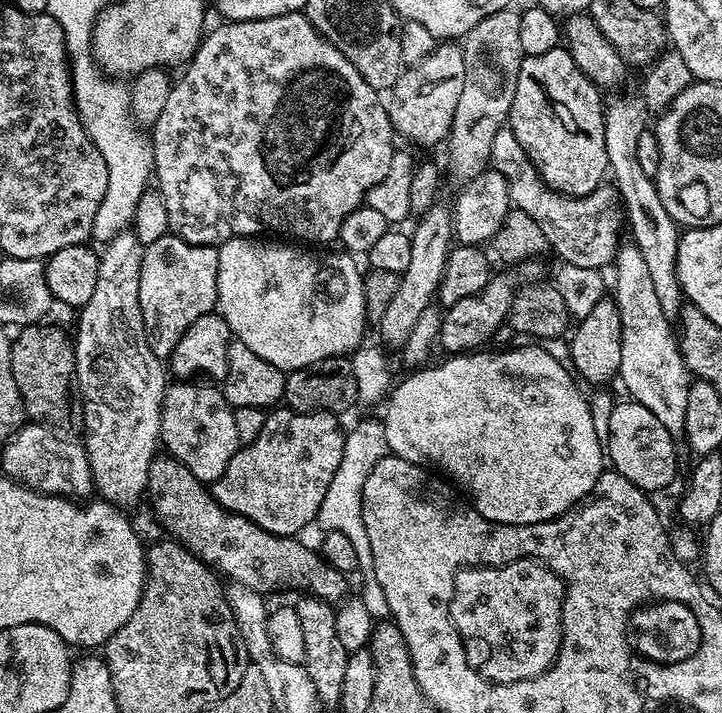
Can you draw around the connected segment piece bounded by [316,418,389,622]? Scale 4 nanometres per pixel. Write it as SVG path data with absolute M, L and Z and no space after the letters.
M383 419L360 420L352 429L349 427L344 438L342 462L338 462L338 470L334 474L334 482L330 482L330 486L326 490L326 498L322 498L322 506L316 515L316 520L318 524L321 524L321 529L324 532L346 534L346 539L354 545L357 555L358 572L359 575L364 575L364 592L361 591L358 597L366 604L366 609L372 615L373 621L376 622L384 622L389 619L388 603L386 602L386 594L382 594L382 586L378 586L376 575L372 573L374 570L374 558L370 554L370 534L366 534L366 522L362 522L362 486L366 482L370 470L374 470L374 466L378 466L380 459L387 455L389 455L389 451Z

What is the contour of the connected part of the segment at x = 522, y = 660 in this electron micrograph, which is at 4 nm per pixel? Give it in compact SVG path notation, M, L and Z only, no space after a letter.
M531 558L457 571L448 615L461 637L480 647L478 671L485 680L501 686L533 680L555 662L564 633L564 589L558 573Z

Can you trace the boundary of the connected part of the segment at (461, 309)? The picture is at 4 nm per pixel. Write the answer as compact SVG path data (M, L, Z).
M539 259L523 260L520 264L509 267L508 272L497 271L491 280L478 290L478 294L470 294L470 298L462 298L462 302L454 302L454 306L444 308L440 318L439 347L445 348L448 354L474 352L485 347L484 344L496 331L505 327L508 312L517 292L525 284L534 284L545 279L544 268Z

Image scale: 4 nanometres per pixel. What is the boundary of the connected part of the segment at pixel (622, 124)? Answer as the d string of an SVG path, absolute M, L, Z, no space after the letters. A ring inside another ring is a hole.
M624 96L622 98L614 98L605 105L604 114L604 137L606 138L606 154L608 160L609 171L613 185L619 193L621 205L624 211L624 216L627 225L632 230L631 239L638 246L638 250L642 250L642 259L646 261L646 267L650 269L650 279L654 281L654 291L658 294L658 303L661 304L662 310L670 318L679 317L682 307L682 293L680 283L676 277L676 250L677 242L680 237L678 225L670 218L666 212L666 208L662 205L662 200L658 196L656 183L654 178L646 176L644 173L637 155L638 141L640 136L647 131L647 120L650 120L650 111L645 101L638 96L632 98Z

